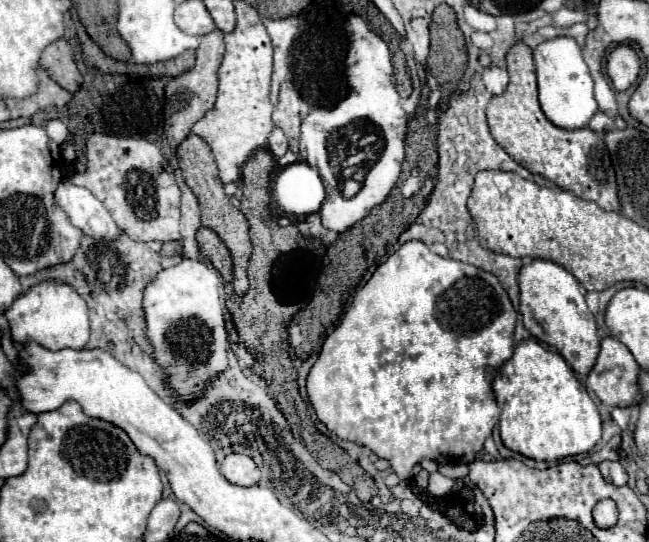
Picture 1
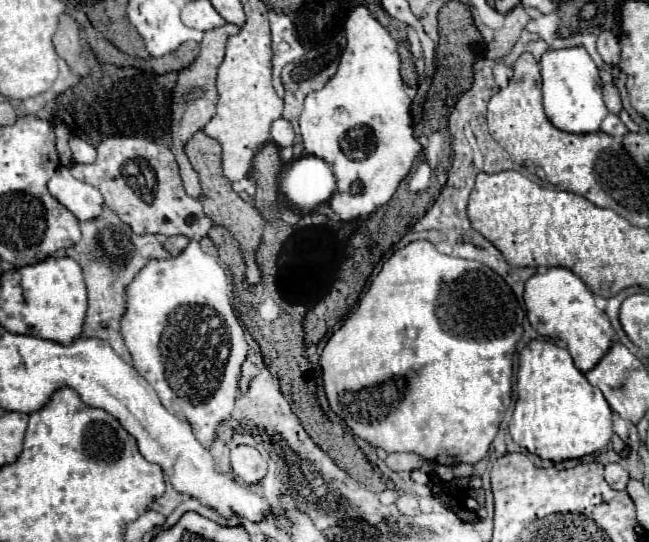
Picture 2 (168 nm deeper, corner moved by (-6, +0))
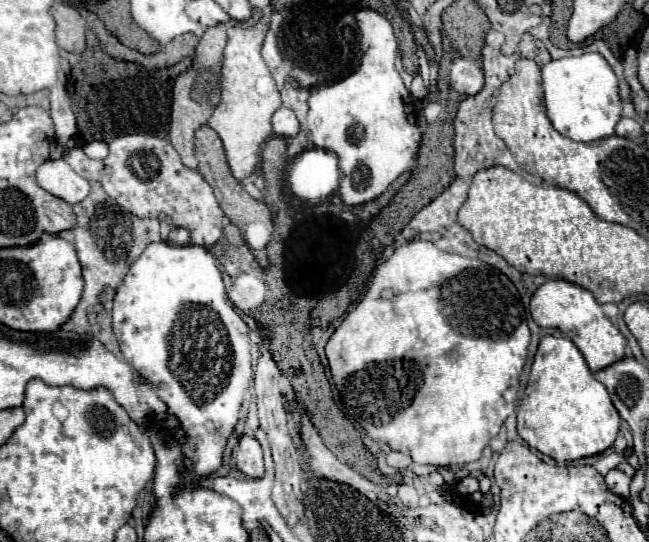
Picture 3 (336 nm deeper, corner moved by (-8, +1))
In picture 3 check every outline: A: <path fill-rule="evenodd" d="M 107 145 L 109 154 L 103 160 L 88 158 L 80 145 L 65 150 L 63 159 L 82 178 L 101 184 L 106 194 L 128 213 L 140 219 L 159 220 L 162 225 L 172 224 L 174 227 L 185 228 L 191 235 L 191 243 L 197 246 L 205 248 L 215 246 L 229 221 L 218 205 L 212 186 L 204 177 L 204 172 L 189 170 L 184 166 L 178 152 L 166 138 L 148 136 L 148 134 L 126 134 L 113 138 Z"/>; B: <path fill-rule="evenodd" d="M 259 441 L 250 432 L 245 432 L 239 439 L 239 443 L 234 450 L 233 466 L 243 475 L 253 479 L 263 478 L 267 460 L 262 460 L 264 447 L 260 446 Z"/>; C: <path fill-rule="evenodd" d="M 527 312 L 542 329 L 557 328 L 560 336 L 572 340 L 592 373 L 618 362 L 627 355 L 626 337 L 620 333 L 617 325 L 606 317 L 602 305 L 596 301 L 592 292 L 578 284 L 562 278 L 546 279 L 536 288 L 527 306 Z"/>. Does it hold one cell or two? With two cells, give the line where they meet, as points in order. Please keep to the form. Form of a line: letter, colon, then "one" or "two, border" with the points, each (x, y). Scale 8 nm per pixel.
A: one
B: one
C: one

